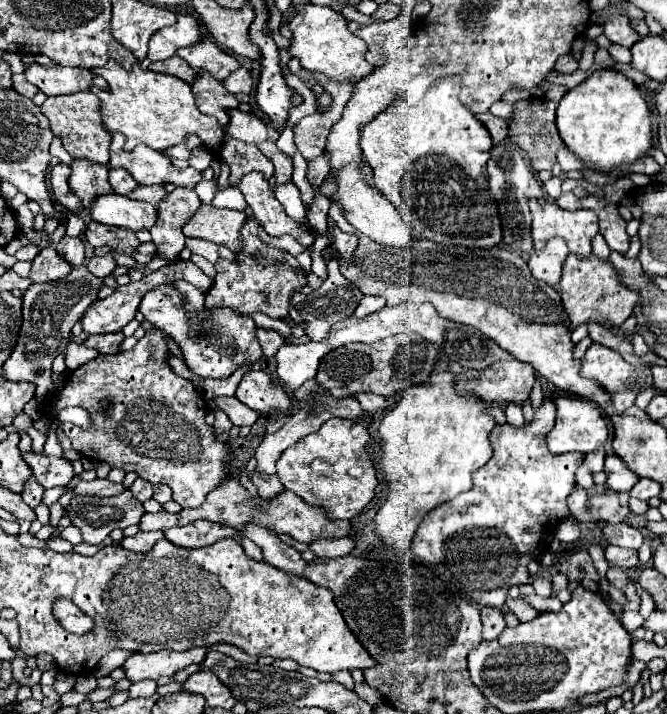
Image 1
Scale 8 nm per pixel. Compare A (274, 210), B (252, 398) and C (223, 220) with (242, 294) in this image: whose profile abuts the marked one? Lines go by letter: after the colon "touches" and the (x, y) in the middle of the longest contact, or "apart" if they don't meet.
A: touches (256, 220)
B: apart
C: touches (241, 237)

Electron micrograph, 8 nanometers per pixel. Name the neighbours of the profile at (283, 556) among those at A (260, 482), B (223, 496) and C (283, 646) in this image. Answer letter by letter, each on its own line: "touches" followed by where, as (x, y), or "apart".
A: apart
B: touches (260, 524)
C: touches (282, 569)

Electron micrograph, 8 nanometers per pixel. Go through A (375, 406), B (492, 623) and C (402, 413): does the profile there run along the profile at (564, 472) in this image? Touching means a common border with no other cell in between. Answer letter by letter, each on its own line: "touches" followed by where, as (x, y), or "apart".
A: apart
B: touches (490, 605)
C: touches (460, 493)

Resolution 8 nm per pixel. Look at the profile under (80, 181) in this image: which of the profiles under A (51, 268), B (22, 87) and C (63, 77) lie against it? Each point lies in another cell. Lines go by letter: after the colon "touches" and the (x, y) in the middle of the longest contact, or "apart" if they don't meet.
A: apart
B: apart
C: apart

